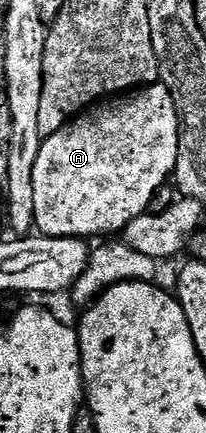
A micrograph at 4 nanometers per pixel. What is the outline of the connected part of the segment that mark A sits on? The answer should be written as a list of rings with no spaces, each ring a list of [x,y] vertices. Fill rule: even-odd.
[[[162,82],[150,83],[146,87],[138,87],[127,93],[121,93],[115,97],[109,97],[83,111],[79,115],[75,116],[67,125],[64,126],[61,131],[54,133],[53,135],[47,136],[41,142],[40,152],[38,153],[38,161],[34,161],[34,217],[36,218],[35,230],[41,235],[49,235],[50,237],[70,237],[71,239],[78,239],[81,237],[89,237],[88,235],[104,235],[100,237],[108,237],[111,231],[116,231],[116,233],[123,232],[126,225],[130,225],[130,221],[134,221],[134,217],[143,215],[147,211],[150,205],[151,199],[154,197],[158,189],[169,182],[170,176],[175,172],[176,162],[178,161],[178,141],[180,140],[180,114],[176,111],[176,106],[174,105],[174,97],[170,97],[170,89],[166,89],[166,85]]]

